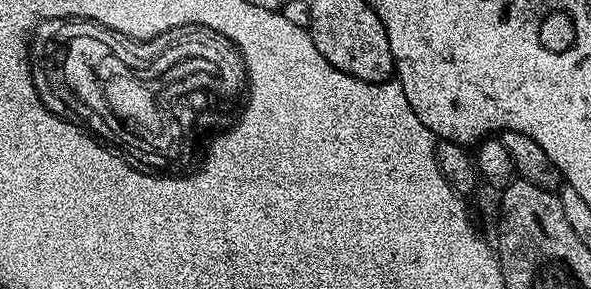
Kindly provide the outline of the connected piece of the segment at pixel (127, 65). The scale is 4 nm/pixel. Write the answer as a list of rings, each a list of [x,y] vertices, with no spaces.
[[[94,18],[65,19],[65,37],[59,37],[59,43],[55,43],[51,51],[29,51],[37,95],[41,95],[41,103],[45,103],[53,115],[74,125],[82,125],[92,137],[102,141],[113,155],[117,155],[117,159],[129,161],[154,177],[188,180],[192,170],[186,169],[187,160],[194,155],[195,149],[202,150],[208,138],[216,132],[214,129],[219,117],[229,127],[236,124],[236,114],[231,114],[227,101],[244,96],[243,59],[225,35],[202,23],[170,28],[147,43],[147,53],[135,53],[130,59],[125,56],[125,45],[141,49],[143,43],[131,37],[125,38],[121,31]]]

